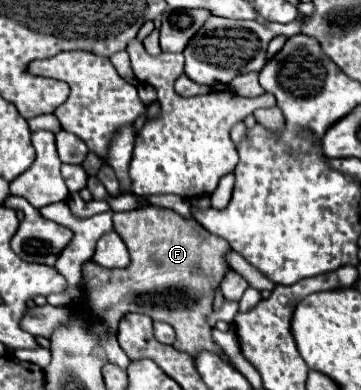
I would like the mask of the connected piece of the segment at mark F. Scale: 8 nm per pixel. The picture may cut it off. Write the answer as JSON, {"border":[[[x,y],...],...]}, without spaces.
{"border":[[[157,206],[115,212],[113,228],[129,248],[131,266],[123,270],[105,270],[95,262],[87,262],[83,266],[85,300],[89,300],[85,310],[105,320],[111,328],[115,328],[127,312],[143,312],[153,320],[167,322],[175,328],[177,338],[173,346],[177,350],[191,356],[199,350],[219,352],[211,340],[207,314],[213,308],[215,290],[229,270],[223,260],[229,244],[219,236],[209,234],[193,218],[183,218],[173,210]]]}

